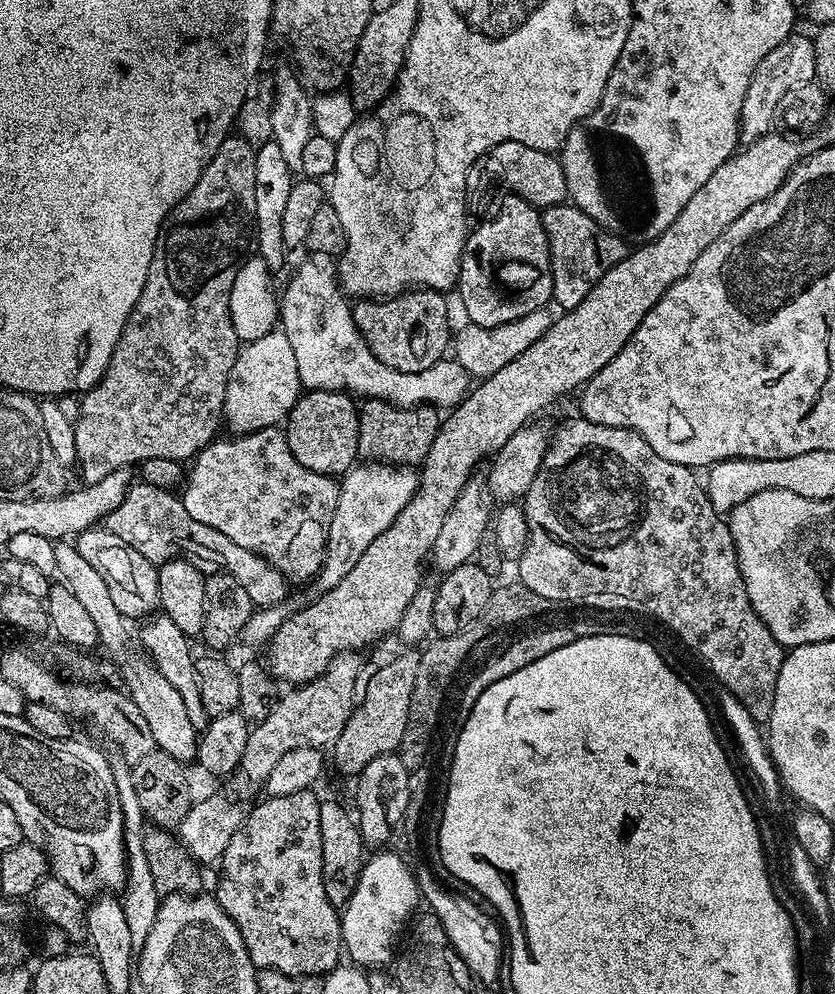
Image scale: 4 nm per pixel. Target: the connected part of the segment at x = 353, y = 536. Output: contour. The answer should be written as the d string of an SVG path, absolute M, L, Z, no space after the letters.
M364 462L350 468L341 479L340 494L331 518L327 534L327 546L324 551L323 566L305 583L301 592L289 593L287 599L274 606L255 609L243 630L240 632L241 645L265 647L282 626L286 618L292 617L298 610L313 605L327 591L334 589L357 565L366 552L366 547L389 528L394 518L401 513L402 507L416 493L419 475L408 466Z

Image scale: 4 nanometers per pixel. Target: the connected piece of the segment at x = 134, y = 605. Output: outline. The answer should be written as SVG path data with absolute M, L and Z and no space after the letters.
M102 526L79 533L75 537L74 545L80 555L106 581L111 599L123 618L140 620L159 609L157 567L142 557L138 550L127 546L122 538Z

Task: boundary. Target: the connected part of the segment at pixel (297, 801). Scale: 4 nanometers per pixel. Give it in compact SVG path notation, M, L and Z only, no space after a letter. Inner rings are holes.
M309 790L299 792L298 794L282 794L281 796L268 796L264 798L261 804L256 804L245 815L238 830L234 832L234 836L230 838L229 845L218 861L220 868L220 881L216 884L214 895L216 901L222 906L222 910L226 910L226 914L238 926L238 930L242 934L242 942L246 946L246 950L250 954L252 963L257 969L269 968L270 970L278 970L287 976L318 976L323 977L325 974L337 967L342 960L342 941L340 938L340 918L341 913L326 898L326 890L322 890L322 826L318 823L318 814L322 803L321 797L315 796L315 791Z

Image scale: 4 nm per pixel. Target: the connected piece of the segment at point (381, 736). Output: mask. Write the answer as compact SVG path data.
M400 650L393 660L388 660L376 673L369 675L369 685L366 686L366 696L353 707L350 718L346 722L346 726L342 730L342 734L338 734L336 743L331 745L330 760L336 763L336 768L344 776L356 778L360 772L374 758L379 755L395 753L399 749L402 742L402 736L406 732L408 719L410 718L410 704L414 698L414 686L417 681L418 666L421 653L416 650Z

